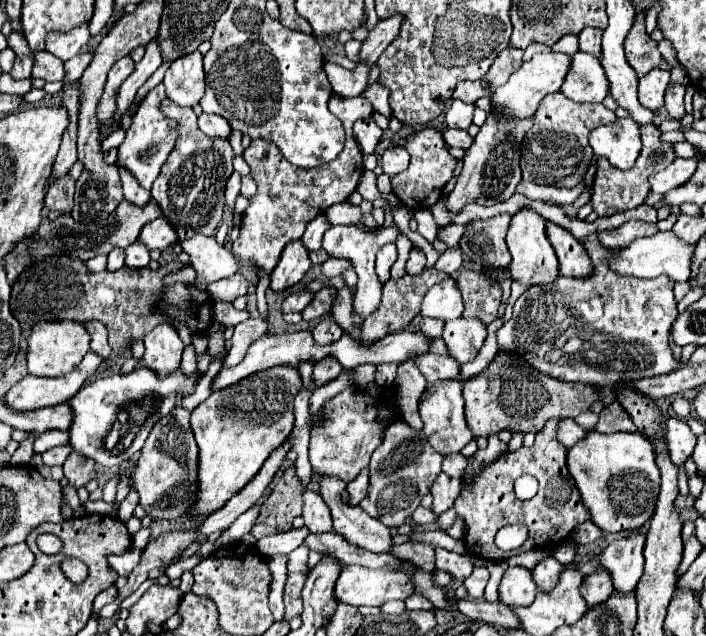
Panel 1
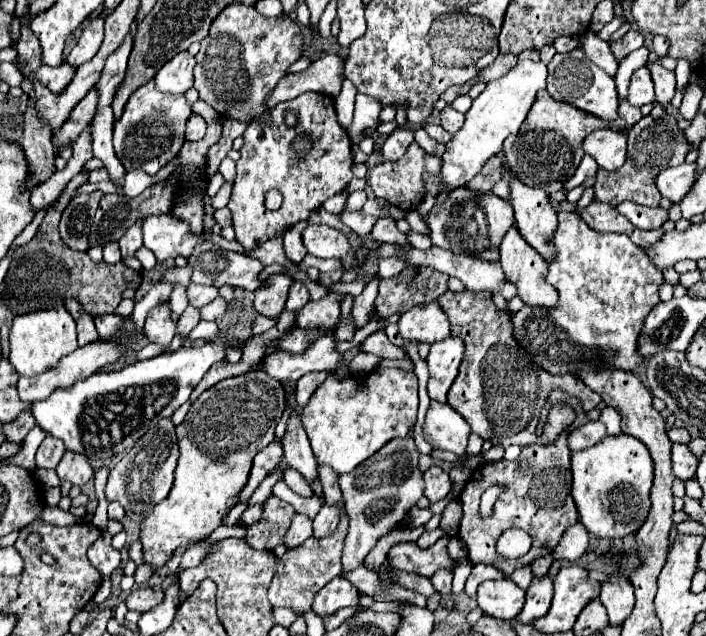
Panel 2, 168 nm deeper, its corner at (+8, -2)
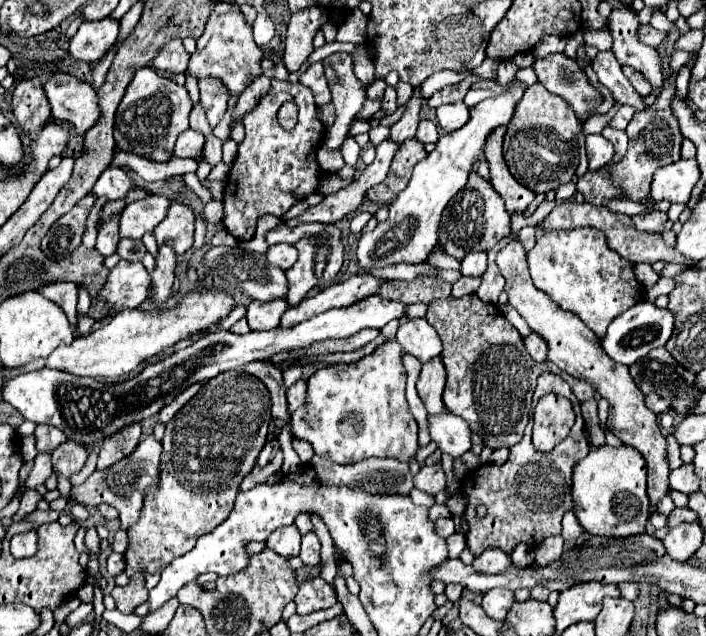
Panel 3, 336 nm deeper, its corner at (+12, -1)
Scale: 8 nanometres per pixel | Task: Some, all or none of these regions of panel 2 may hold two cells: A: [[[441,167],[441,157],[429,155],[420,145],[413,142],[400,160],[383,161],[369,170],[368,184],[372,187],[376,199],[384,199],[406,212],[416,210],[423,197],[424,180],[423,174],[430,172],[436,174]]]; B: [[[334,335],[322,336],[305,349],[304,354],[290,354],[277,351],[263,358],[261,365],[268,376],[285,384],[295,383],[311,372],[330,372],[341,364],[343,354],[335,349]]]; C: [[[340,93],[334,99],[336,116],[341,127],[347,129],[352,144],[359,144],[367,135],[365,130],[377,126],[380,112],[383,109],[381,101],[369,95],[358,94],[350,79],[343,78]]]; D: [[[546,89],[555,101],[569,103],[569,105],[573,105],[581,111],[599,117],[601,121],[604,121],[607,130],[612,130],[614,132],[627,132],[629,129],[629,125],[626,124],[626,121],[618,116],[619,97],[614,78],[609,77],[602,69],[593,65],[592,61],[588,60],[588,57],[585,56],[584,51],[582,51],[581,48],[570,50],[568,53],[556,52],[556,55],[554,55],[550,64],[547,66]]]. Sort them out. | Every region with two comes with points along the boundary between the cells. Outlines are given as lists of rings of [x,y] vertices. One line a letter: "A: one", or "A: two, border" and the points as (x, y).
A: one
B: one
C: two, border (358, 94), (354, 98), (352, 118), (347, 129)
D: one

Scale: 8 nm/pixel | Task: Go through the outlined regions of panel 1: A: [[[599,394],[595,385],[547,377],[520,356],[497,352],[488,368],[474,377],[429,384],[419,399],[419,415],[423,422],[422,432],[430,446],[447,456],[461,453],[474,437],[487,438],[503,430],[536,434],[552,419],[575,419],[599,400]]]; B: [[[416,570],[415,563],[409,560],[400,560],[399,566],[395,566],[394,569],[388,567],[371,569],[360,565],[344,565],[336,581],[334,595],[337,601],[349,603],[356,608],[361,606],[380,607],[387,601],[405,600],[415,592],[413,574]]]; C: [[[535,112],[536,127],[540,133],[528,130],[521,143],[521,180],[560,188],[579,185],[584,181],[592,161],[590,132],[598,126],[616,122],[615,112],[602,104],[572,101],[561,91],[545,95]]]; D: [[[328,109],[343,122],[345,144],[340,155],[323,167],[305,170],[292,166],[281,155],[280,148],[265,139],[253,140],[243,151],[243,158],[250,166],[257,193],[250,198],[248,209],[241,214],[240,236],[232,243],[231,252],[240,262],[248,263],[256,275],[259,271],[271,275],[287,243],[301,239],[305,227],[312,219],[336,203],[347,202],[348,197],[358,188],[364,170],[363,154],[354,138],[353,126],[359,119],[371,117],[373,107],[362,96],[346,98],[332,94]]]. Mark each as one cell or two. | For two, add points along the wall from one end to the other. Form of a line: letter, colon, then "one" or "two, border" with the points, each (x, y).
A: two, border (462, 379), (461, 395), (464, 402), (465, 423), (475, 436)
B: one
C: one
D: one

